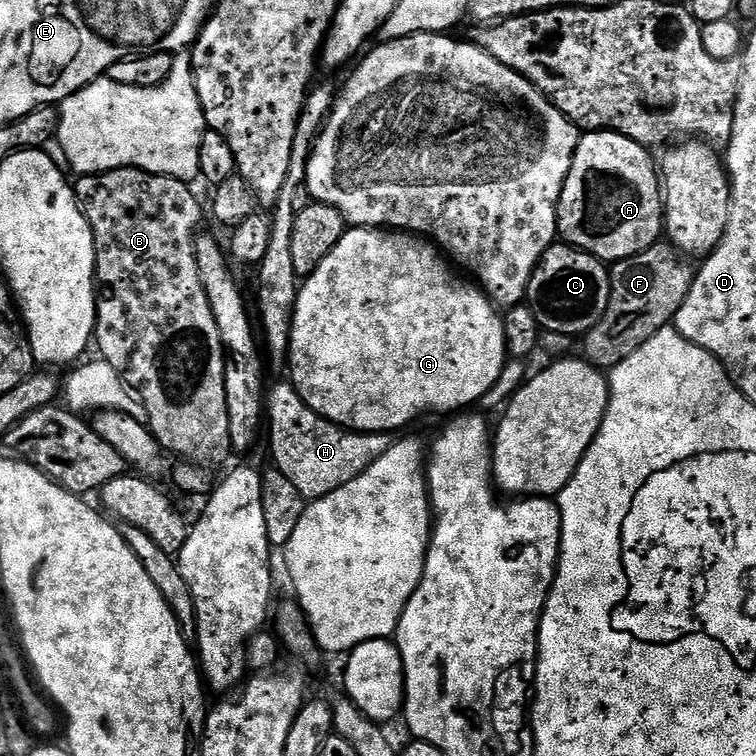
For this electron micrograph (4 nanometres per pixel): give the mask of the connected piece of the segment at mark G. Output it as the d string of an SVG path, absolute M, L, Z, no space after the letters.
M349 227L338 242L338 246L334 246L334 250L330 250L330 254L322 258L322 266L318 266L318 270L314 270L314 274L301 283L300 293L296 296L296 312L292 315L290 380L300 392L301 398L326 419L332 420L344 429L353 429L359 433L395 433L396 428L406 427L411 420L416 420L427 412L456 414L461 410L471 409L468 407L479 402L486 394L486 390L490 390L490 386L498 382L510 355L506 346L503 315L488 299L483 288L472 282L467 284L463 280L463 275L460 277L452 273L451 267L453 268L453 265L431 243L425 242L415 234L378 228Z

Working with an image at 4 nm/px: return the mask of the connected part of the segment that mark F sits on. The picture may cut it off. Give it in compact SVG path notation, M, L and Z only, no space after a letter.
M657 242L642 254L615 261L610 268L610 302L606 314L582 337L583 359L601 370L614 369L630 358L642 342L650 342L658 330L669 327L682 302L686 302L686 294L690 294L694 268L688 264L689 257L670 242Z

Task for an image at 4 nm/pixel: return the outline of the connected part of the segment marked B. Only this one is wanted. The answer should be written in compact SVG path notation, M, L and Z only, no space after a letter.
M115 168L109 172L95 172L92 176L80 176L74 184L76 201L92 231L96 247L96 330L95 347L100 347L99 359L106 361L119 374L124 383L138 397L144 408L143 419L146 421L153 438L160 443L165 453L173 452L181 461L201 466L220 464L230 453L228 442L228 415L226 414L226 382L224 381L224 347L218 334L218 324L214 322L214 310L206 298L202 278L198 274L196 261L196 237L200 219L206 212L200 209L196 196L185 181L173 176L159 176L153 172L144 172L141 168Z

